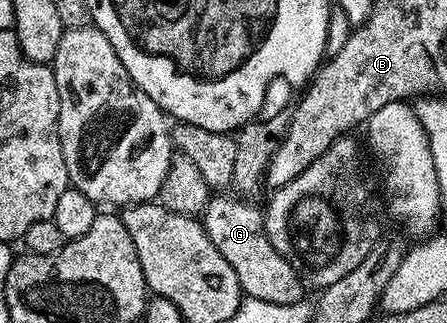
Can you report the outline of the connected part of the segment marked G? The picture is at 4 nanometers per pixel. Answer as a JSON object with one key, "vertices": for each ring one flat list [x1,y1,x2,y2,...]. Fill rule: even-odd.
{"vertices":[[236,195,214,196,203,214,203,224,207,235,211,239,211,243,215,243,215,251,219,251,219,255,223,255,223,259,227,259,227,263,231,263,231,271,235,271,241,284,241,292,246,298,254,297,260,301,280,305,296,305,302,300,303,282,291,267,291,263,287,259,283,259,283,255,279,255,279,251,275,251,275,247,271,247,271,239,267,239,265,230,264,212,253,205,256,204]]}

